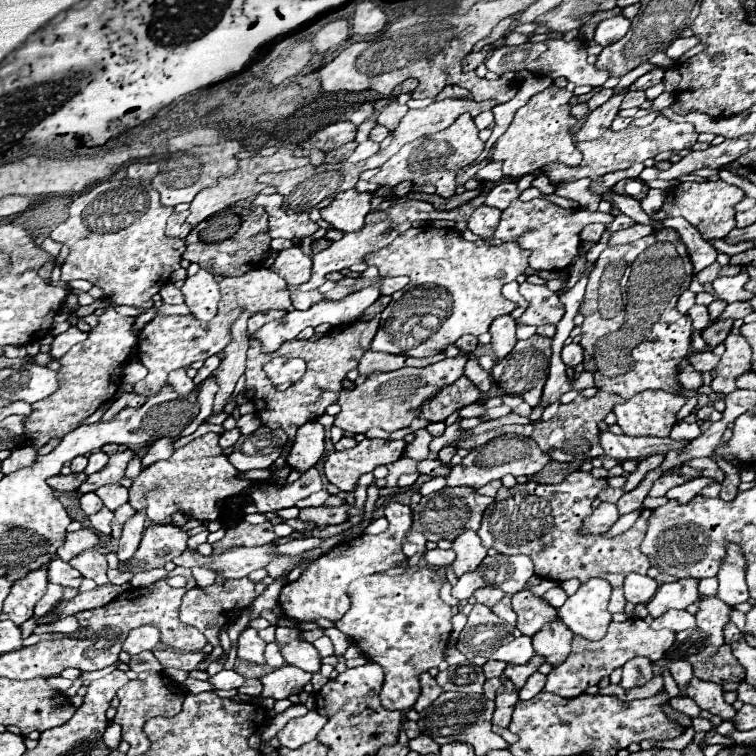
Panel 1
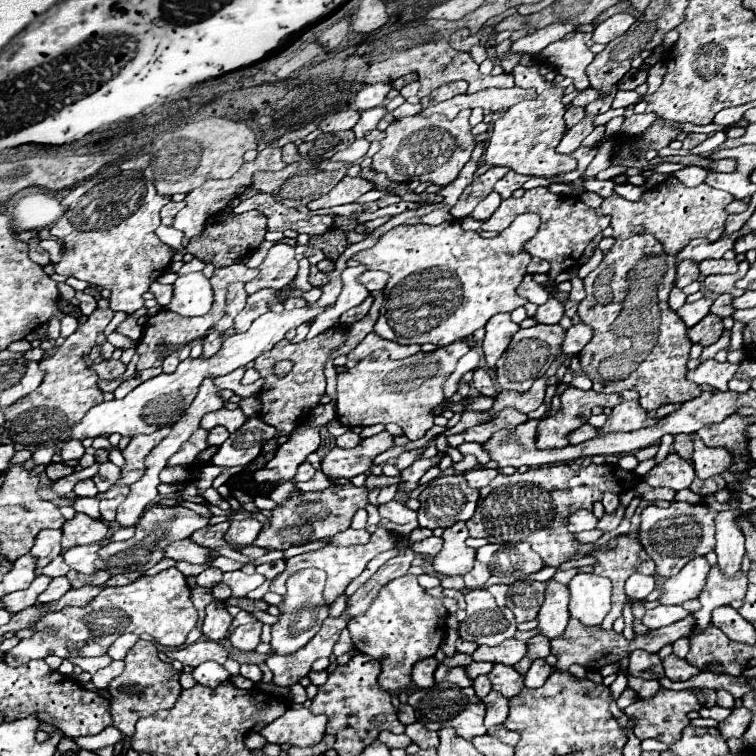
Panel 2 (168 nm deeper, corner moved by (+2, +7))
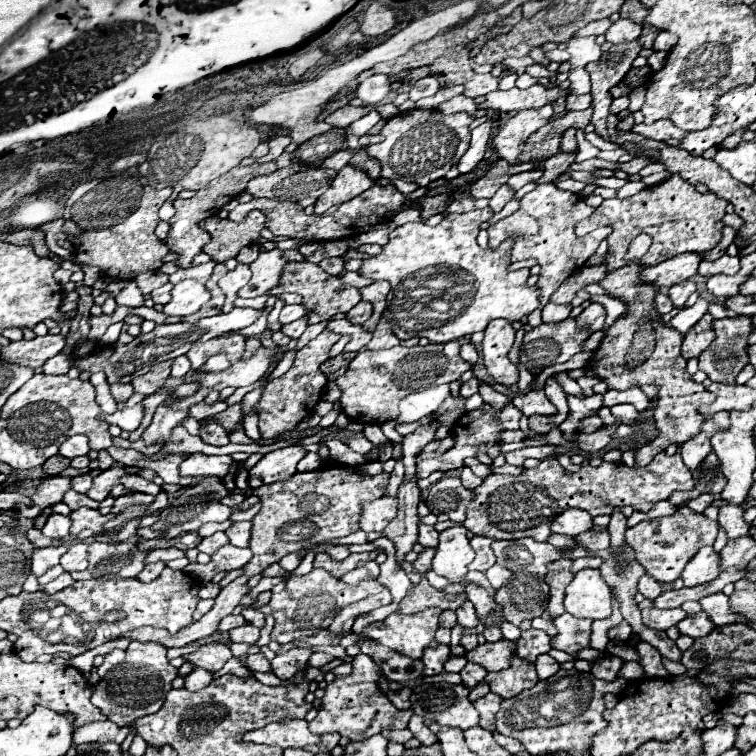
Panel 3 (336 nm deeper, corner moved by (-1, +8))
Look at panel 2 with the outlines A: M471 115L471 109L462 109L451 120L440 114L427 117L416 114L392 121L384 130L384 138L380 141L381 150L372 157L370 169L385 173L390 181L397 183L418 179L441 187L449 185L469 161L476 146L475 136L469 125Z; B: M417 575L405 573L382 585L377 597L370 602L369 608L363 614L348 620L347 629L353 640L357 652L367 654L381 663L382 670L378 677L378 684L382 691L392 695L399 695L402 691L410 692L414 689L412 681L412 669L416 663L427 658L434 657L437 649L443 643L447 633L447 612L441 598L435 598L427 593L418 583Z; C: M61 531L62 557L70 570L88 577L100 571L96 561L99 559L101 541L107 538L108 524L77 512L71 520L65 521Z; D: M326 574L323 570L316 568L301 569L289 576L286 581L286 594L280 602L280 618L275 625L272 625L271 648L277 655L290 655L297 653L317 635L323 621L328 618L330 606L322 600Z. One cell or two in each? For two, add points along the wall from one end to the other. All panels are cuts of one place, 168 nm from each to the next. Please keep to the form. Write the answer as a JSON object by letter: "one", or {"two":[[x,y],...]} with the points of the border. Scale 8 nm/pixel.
{"A":"one","B":"one","C":{"two":[[100,542],[77,545],[62,550]]},"D":"one"}

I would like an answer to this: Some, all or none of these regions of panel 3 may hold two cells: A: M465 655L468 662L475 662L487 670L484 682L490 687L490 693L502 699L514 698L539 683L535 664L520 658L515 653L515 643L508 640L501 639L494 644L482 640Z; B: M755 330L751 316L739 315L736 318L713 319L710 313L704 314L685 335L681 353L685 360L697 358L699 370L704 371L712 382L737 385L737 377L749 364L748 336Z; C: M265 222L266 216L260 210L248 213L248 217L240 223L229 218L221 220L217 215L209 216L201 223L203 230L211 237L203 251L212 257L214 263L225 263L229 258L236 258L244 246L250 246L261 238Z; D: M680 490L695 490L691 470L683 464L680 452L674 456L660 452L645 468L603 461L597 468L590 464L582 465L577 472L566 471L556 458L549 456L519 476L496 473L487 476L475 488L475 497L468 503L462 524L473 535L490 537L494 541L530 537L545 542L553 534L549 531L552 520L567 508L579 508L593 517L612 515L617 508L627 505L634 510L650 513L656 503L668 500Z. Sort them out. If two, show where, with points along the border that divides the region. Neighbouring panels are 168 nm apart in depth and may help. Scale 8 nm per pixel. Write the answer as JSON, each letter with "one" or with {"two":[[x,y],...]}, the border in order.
{"A":{"two":[[514,653],[508,658],[508,664],[504,669],[487,672]]},"B":{"two":[[713,319],[711,327],[715,336],[697,358]]},"C":"one","D":"one"}

